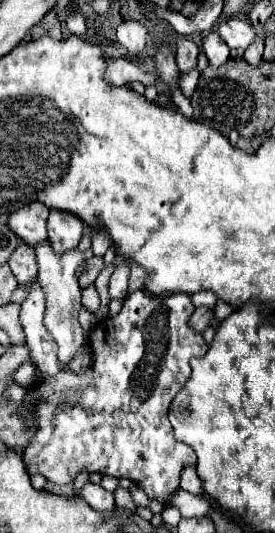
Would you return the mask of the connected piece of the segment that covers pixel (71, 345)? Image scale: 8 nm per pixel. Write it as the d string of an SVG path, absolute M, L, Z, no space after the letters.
M41 242L37 246L33 246L35 250L35 258L37 258L37 266L39 266L39 282L47 294L47 312L45 312L45 328L53 334L57 346L59 346L59 362L63 366L69 366L69 362L75 358L77 350L83 346L85 342L85 332L79 326L77 320L77 312L81 308L81 288L77 284L77 270L79 264L83 260L83 252L79 250L67 250L65 254L53 254L53 246L49 246L47 242Z

